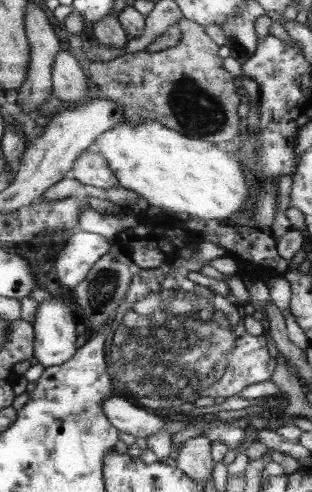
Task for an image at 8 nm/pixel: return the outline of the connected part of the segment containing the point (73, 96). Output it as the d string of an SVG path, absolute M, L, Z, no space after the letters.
M61 50L52 67L52 93L64 104L82 104L89 95L89 85L83 69L79 67L75 55L69 50Z

